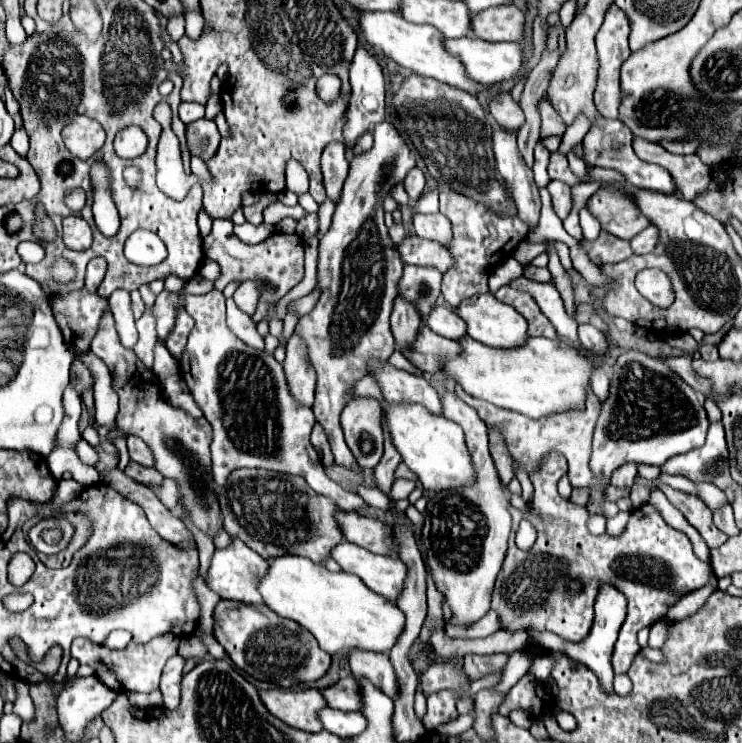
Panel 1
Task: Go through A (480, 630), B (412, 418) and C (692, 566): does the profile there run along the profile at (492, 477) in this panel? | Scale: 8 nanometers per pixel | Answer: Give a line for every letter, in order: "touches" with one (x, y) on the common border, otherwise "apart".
A: touches (473, 622)
B: touches (467, 451)
C: touches (496, 577)

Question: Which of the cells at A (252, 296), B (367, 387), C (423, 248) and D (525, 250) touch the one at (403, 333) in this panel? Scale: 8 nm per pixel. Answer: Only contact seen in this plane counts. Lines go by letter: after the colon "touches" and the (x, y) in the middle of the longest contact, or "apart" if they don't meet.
A: apart
B: apart
C: apart
D: apart

